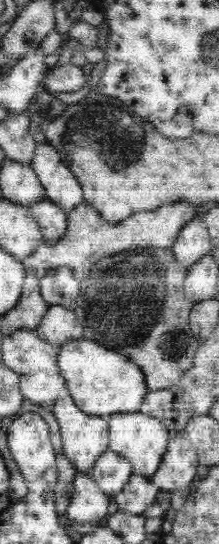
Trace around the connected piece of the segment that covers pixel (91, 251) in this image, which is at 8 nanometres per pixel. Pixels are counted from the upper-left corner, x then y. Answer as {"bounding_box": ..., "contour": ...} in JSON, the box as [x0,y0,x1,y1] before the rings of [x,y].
{"bounding_box":[21,201,197,283],"contour":[[[84,201],[68,213],[68,229],[58,243],[40,246],[21,263],[26,271],[34,271],[37,278],[57,267],[71,267],[76,279],[82,283],[93,275],[93,267],[109,255],[116,255],[121,251],[139,247],[172,248],[183,225],[197,217],[195,213],[195,207],[187,203],[175,203],[175,205],[165,205],[155,211],[147,211],[147,213],[139,211],[124,221],[111,224],[102,219],[102,215],[91,203]]]}

